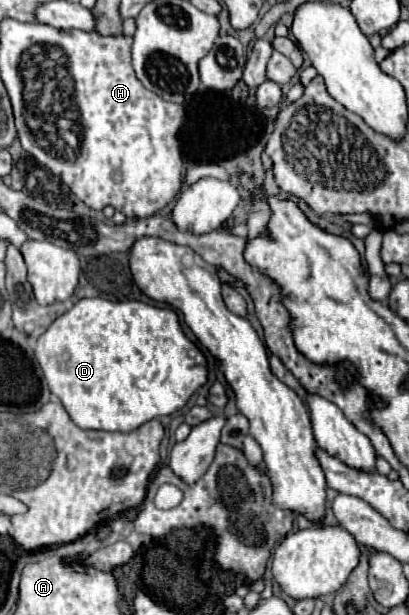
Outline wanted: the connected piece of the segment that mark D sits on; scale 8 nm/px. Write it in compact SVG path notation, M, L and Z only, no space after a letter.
M101 297L77 301L37 337L35 357L43 369L49 391L81 429L129 433L155 417L181 409L207 381L205 355L185 337L177 313L141 301L109 301Z

